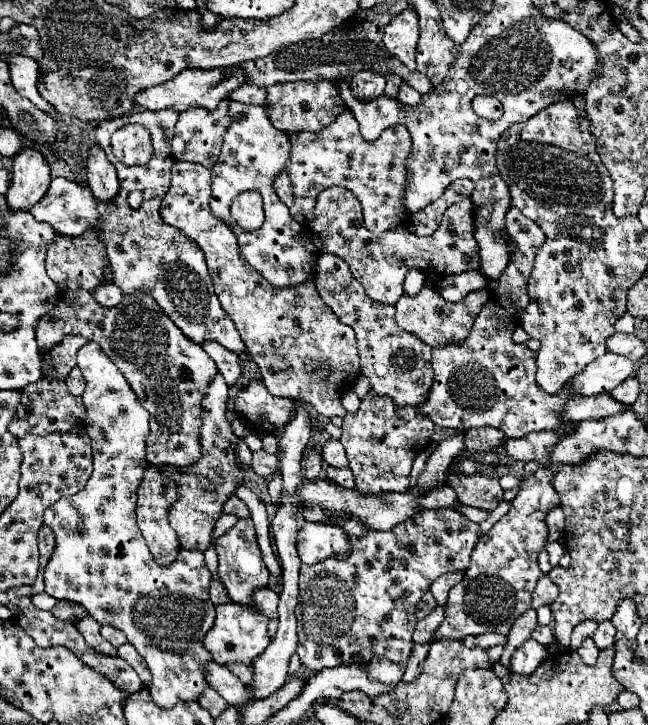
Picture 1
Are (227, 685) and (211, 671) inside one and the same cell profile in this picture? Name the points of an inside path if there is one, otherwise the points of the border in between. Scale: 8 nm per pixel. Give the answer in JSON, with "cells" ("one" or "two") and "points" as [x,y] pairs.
{"cells":"one","points":[[222,674]]}

